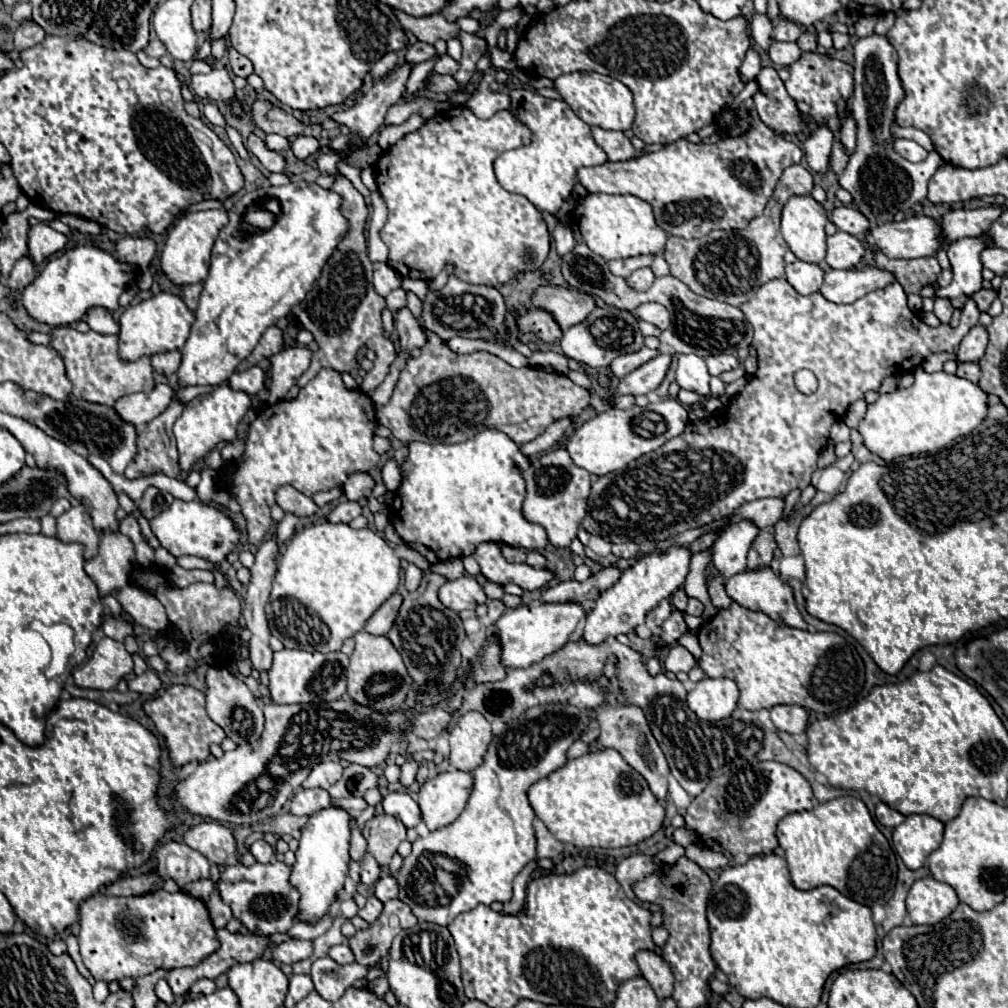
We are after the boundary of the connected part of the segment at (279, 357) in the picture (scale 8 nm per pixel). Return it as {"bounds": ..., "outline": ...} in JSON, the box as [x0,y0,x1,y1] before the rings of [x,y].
{"bounds":[270,346,312,404],"outline":[[[306,346],[286,348],[270,358],[270,404],[278,404],[284,400],[286,392],[296,384],[308,366],[310,366],[312,352]]]}

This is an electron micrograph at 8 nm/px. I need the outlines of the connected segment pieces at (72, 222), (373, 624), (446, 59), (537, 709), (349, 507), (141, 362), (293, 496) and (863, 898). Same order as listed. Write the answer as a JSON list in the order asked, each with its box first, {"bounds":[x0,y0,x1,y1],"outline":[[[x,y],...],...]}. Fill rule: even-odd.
[{"bounds":[56,214,100,234],"outline":[[[58,214],[56,216],[58,220],[62,220],[64,224],[68,224],[70,228],[76,228],[80,232],[88,232],[88,234],[98,234],[100,232],[100,226],[96,222],[90,222],[90,220],[84,220],[80,216],[72,216],[72,214]]]},{"bounds":[364,594,402,634],"outline":[[[392,594],[366,622],[364,630],[370,634],[388,634],[396,616],[398,616],[398,608],[402,606],[402,596],[400,594]]]},{"bounds":[434,56,460,76],"outline":[[[442,56],[436,64],[434,64],[434,74],[450,74],[450,76],[454,76],[456,74],[456,70],[460,68],[460,64],[454,60],[454,58],[450,58],[450,56]]]},{"bounds":[398,702,592,926],"outline":[[[570,702],[538,704],[534,708],[528,708],[522,716],[518,716],[518,720],[512,720],[504,734],[494,736],[484,756],[484,764],[472,772],[474,788],[464,812],[450,826],[420,836],[412,844],[412,854],[404,858],[404,864],[398,874],[398,898],[412,908],[418,920],[448,926],[458,914],[468,912],[478,904],[488,906],[492,902],[504,904],[512,900],[514,878],[536,858],[536,836],[532,826],[534,810],[528,802],[528,788],[568,762],[566,754],[570,746],[592,724],[590,712],[590,708],[578,708]]]},{"bounds":[326,502,362,524],"outline":[[[344,502],[344,504],[334,506],[330,510],[330,514],[326,516],[326,520],[332,524],[350,524],[350,520],[360,516],[360,512],[362,512],[362,508],[356,502]]]},{"bounds":[52,326,154,404],"outline":[[[70,326],[52,330],[52,348],[56,348],[66,364],[66,374],[74,384],[74,396],[80,400],[90,400],[92,404],[114,404],[124,394],[150,392],[154,388],[150,358],[142,356],[136,362],[122,360],[118,356],[118,336],[102,336],[98,332],[80,334]]]},{"bounds":[276,486,318,518],"outline":[[[282,486],[278,492],[276,492],[276,502],[278,506],[284,510],[284,512],[290,512],[298,518],[302,516],[312,516],[318,512],[318,506],[314,504],[312,498],[304,496],[302,492],[298,492],[296,488],[292,486]]]},{"bounds":[776,796,896,908],"outline":[[[842,796],[812,810],[788,814],[778,822],[776,838],[786,852],[792,882],[800,890],[828,884],[870,908],[876,904],[884,906],[894,894],[896,856],[860,798]]]}]

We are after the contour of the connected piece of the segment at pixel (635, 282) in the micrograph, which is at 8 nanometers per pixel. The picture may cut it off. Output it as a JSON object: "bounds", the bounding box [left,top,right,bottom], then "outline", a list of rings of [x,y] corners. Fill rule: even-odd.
{"bounds":[626,268,654,292],"outline":[[[640,268],[636,272],[632,272],[626,282],[630,284],[630,288],[638,288],[638,292],[644,292],[646,288],[650,288],[650,284],[654,282],[654,274],[650,268]]]}

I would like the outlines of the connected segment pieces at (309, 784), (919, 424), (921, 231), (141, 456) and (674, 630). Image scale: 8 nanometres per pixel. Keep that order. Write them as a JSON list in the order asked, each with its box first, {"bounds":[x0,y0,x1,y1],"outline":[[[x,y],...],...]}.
[{"bounds":[302,762,342,790],"outline":[[[322,762],[322,764],[314,766],[314,770],[302,782],[302,786],[304,788],[316,788],[316,786],[320,786],[320,788],[328,790],[332,784],[336,784],[340,780],[340,772],[342,772],[342,768],[340,768],[338,762]]]},{"bounds":[858,368,986,462],"outline":[[[922,368],[914,370],[914,384],[910,388],[904,390],[896,390],[896,392],[888,392],[882,394],[874,404],[868,404],[866,416],[862,418],[858,432],[864,438],[864,446],[880,456],[884,462],[892,462],[898,456],[912,456],[912,454],[922,454],[922,452],[936,452],[942,448],[952,446],[952,442],[958,436],[966,436],[970,434],[984,418],[986,418],[986,394],[980,390],[978,384],[972,384],[964,378],[958,378],[954,374],[946,374],[946,372],[934,372],[928,374]]]},{"bounds":[866,214,942,258],"outline":[[[912,214],[900,222],[870,228],[866,242],[890,258],[936,256],[942,250],[942,228],[926,214]]]},{"bounds":[126,398,184,480],"outline":[[[174,398],[170,406],[144,426],[138,434],[138,452],[126,468],[126,478],[134,480],[140,476],[162,472],[170,478],[180,476],[178,468],[178,448],[174,444],[172,424],[182,414],[184,406]]]},{"bounds":[662,612,686,644],"outline":[[[672,612],[670,618],[662,624],[662,644],[674,644],[684,632],[686,632],[686,624],[684,624],[684,618],[682,618],[682,612]]]}]

